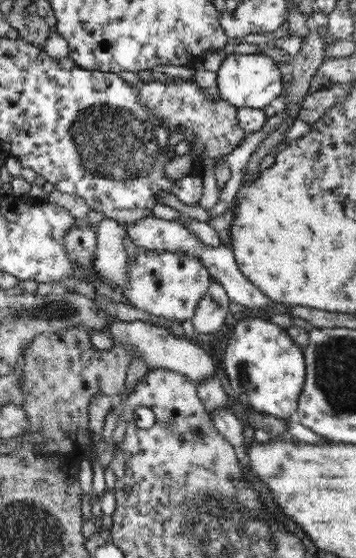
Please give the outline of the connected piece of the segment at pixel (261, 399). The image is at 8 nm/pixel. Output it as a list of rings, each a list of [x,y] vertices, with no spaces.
[[[247,315],[237,322],[227,342],[223,365],[235,399],[248,411],[275,415],[277,419],[288,419],[296,412],[306,377],[303,348],[265,316]]]

